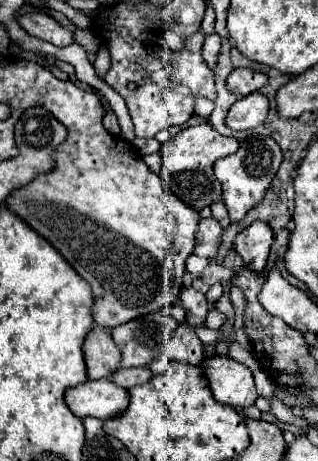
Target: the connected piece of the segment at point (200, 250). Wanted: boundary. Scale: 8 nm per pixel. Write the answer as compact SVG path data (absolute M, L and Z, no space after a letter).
M202 217L200 223L198 223L198 231L196 231L194 253L198 257L206 257L206 259L216 257L220 233L222 233L222 227L214 217Z

